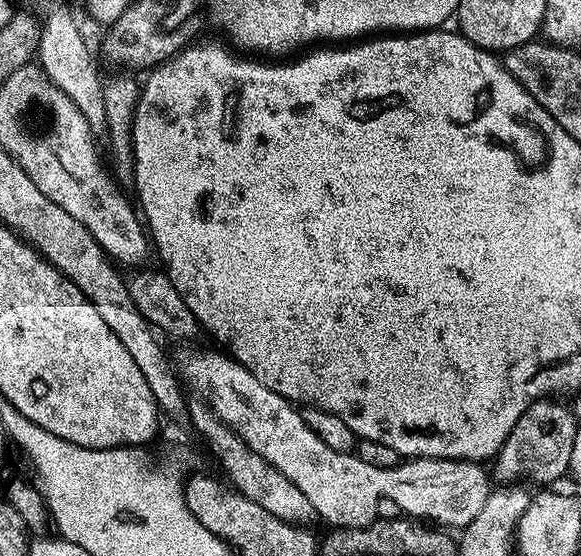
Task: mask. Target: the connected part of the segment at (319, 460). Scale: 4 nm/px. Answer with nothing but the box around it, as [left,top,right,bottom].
[181,349,493,529]

